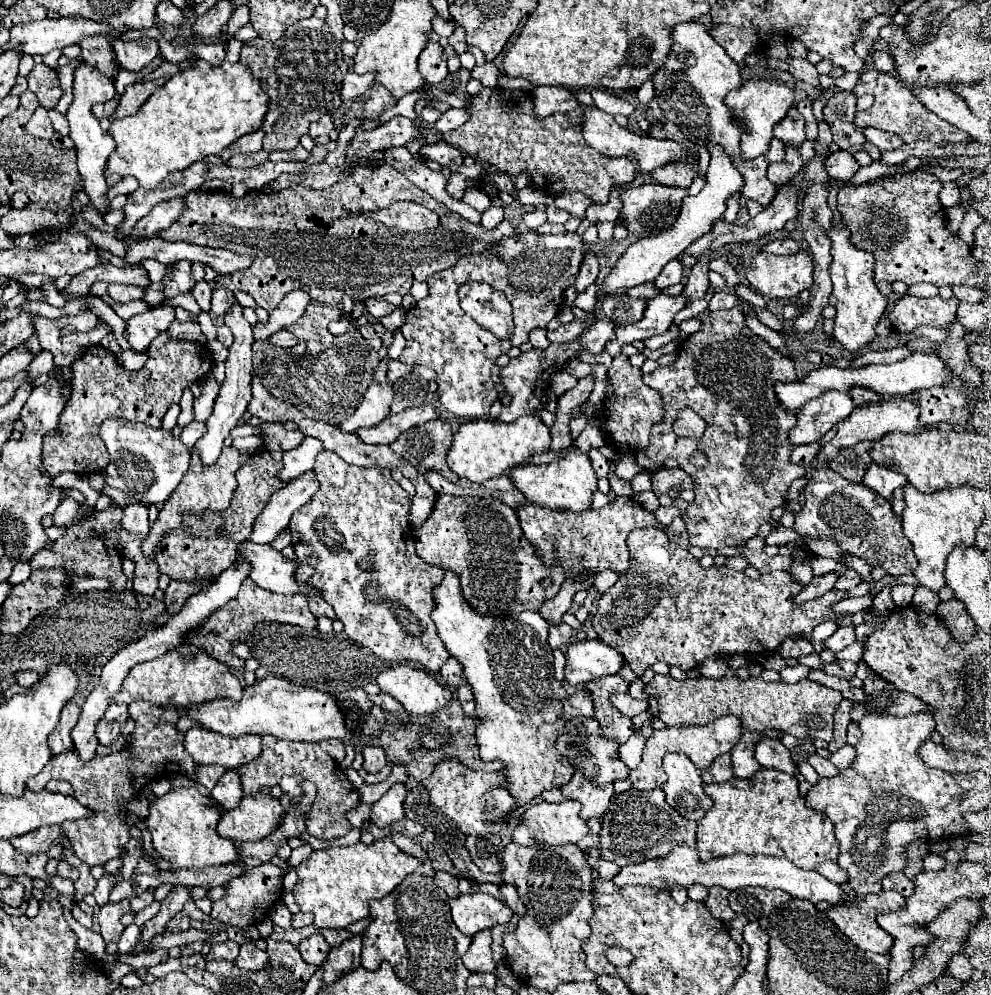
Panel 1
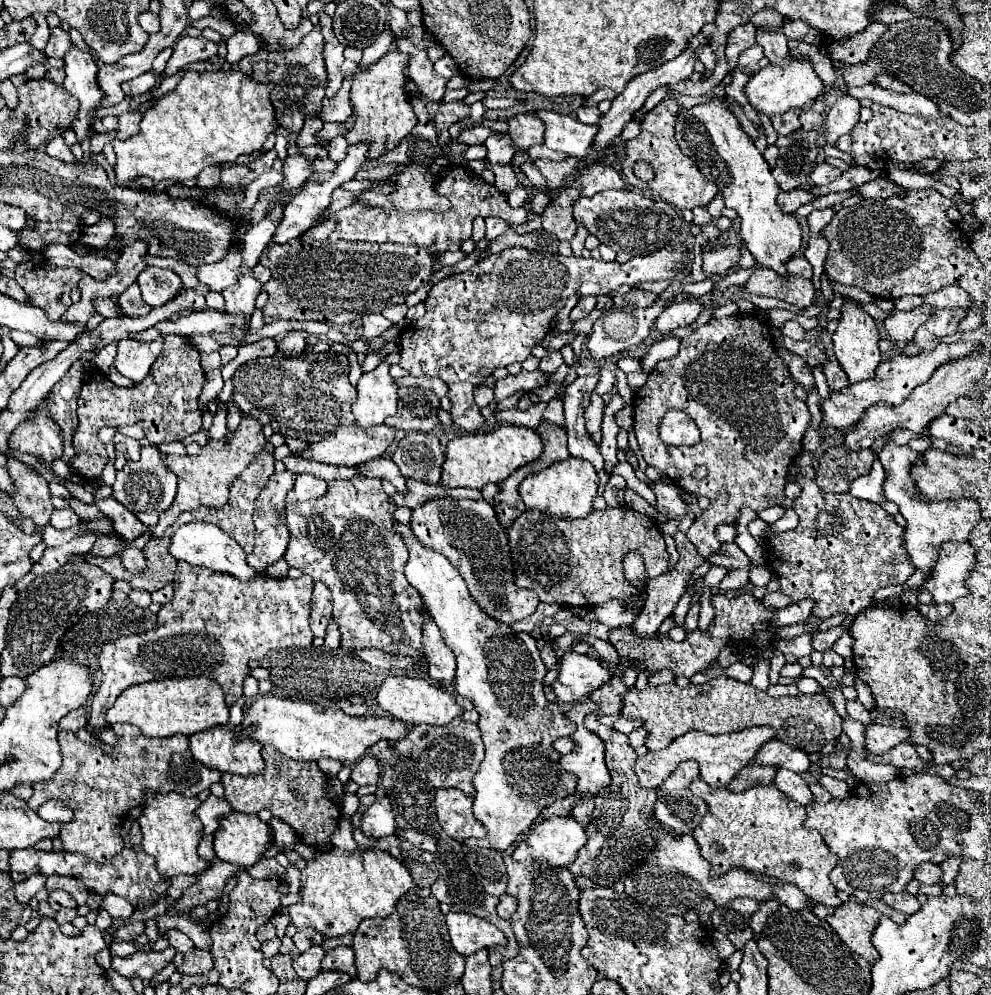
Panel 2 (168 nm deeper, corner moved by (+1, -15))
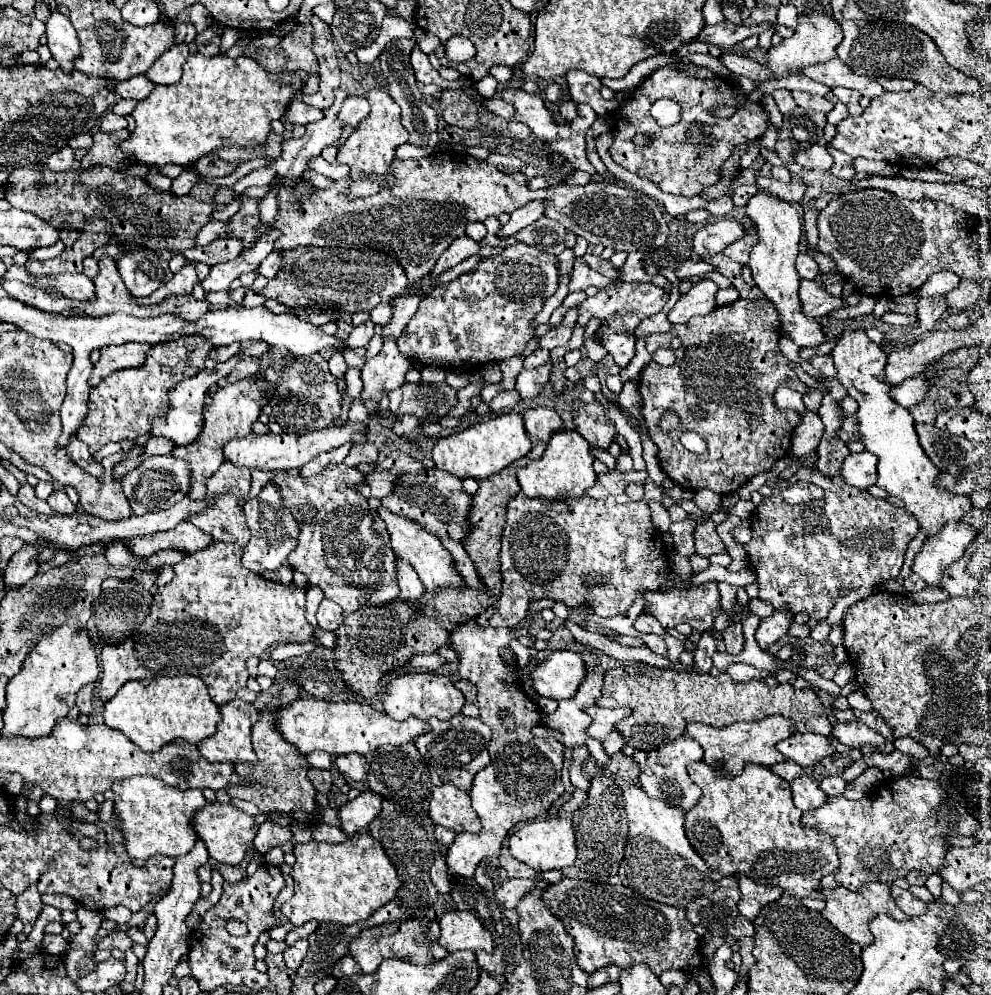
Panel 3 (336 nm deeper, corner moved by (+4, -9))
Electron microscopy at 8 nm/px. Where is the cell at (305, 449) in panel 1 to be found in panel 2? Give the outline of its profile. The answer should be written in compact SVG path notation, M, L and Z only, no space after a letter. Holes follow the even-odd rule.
M281 472L281 474L273 474L267 482L267 486L263 488L263 492L259 494L259 500L255 502L255 514L253 514L253 522L255 522L255 550L247 556L247 564L251 564L257 572L263 572L269 564L273 564L275 560L279 560L289 544L289 532L287 532L287 524L285 524L285 494L293 488L297 472Z

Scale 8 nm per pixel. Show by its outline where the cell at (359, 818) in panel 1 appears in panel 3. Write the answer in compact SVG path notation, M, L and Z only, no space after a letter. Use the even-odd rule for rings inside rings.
M320 824L314 828L312 832L312 840L326 840L326 842L344 842L346 834L336 828L336 826L328 826L328 824Z

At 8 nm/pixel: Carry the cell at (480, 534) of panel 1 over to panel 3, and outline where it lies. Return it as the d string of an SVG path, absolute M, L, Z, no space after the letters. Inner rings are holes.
M426 468L420 472L400 474L392 494L384 496L380 502L390 512L418 522L422 528L426 528L428 532L432 532L438 538L448 536L456 542L462 542L464 534L470 530L466 524L466 516L468 516L468 508L472 504L472 496L462 490L460 478L456 478L444 470L438 470L438 468Z

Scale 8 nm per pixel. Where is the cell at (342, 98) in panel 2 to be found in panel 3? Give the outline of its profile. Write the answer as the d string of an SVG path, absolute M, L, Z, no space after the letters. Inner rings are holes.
M292 100L286 114L280 118L284 124L308 124L324 117L323 110L304 104L302 100Z

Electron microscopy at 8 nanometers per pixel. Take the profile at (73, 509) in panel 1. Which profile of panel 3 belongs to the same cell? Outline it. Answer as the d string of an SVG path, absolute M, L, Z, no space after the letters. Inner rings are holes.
M56 490L48 496L46 500L58 514L74 514L76 512L76 506L70 502L70 498L66 496L64 490Z

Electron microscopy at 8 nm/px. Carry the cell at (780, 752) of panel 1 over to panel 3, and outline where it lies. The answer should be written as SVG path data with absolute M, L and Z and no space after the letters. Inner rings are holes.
M810 776L796 778L790 786L792 786L792 794L794 794L794 804L802 812L808 812L808 810L814 810L818 806L824 806L824 802L828 800L828 796L820 790L818 782L814 778L810 778Z

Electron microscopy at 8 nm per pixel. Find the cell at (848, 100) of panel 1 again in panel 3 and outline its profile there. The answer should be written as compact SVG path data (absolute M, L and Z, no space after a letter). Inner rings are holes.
M834 88L832 92L834 92L834 96L836 96L840 102L844 102L844 104L854 104L854 102L860 100L860 92L858 92L858 90L850 90L850 88Z

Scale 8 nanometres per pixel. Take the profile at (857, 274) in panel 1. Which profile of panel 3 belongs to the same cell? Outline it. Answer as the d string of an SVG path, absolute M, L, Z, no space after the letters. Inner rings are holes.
M846 330L832 350L836 364L836 378L858 402L858 410L852 416L844 418L842 430L856 434L868 452L878 456L878 486L888 494L904 500L906 508L916 516L920 528L928 530L928 536L934 536L946 522L958 522L972 506L968 496L958 496L936 486L938 468L924 454L914 428L914 418L908 410L900 408L898 402L890 398L892 386L884 382L886 354L878 344L874 344L862 330Z

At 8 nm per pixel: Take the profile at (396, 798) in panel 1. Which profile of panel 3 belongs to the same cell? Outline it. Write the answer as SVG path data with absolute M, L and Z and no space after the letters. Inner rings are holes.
M362 792L358 798L342 804L338 808L340 818L340 830L346 836L352 836L356 832L364 832L368 824L380 814L382 798L374 792Z

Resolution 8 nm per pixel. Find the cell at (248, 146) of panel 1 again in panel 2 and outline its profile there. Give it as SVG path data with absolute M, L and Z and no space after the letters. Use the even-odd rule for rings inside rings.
M209 166L209 168L205 168L203 172L201 172L201 176L197 178L197 182L199 182L199 186L215 186L217 184L217 180L219 180L219 174L221 174L221 168L217 168L217 166Z

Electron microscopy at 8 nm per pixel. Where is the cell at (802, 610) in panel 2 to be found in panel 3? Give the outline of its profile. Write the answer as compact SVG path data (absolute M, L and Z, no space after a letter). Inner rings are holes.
M776 610L772 616L764 618L756 630L758 646L766 650L770 644L784 638L788 634L790 622L792 622L792 614L788 614L788 610Z

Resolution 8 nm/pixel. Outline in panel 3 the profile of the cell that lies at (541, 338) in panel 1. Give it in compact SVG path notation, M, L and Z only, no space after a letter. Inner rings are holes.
M534 350L526 360L524 360L524 368L536 368L550 362L550 352L548 350Z

